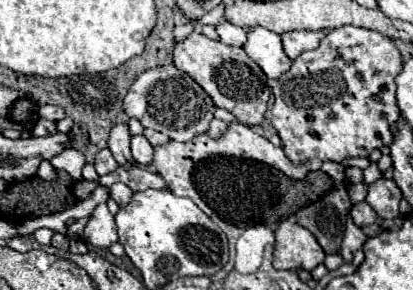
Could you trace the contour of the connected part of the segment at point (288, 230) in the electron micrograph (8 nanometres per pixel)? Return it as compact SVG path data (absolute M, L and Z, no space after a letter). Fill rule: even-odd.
M282 218L274 230L274 266L278 270L314 270L324 262L324 250L318 240L292 218Z

